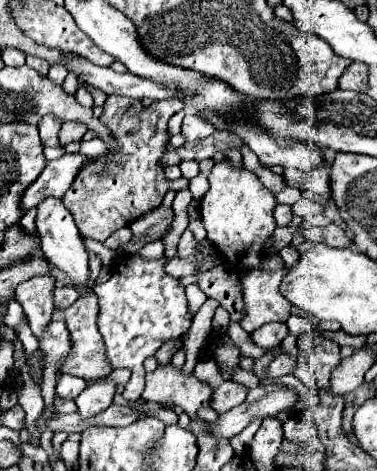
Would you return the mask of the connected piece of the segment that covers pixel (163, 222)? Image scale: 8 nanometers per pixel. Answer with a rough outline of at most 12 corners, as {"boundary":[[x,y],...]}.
{"boundary":[[159,205],[129,225],[135,235],[159,239],[173,223],[173,209]]}

